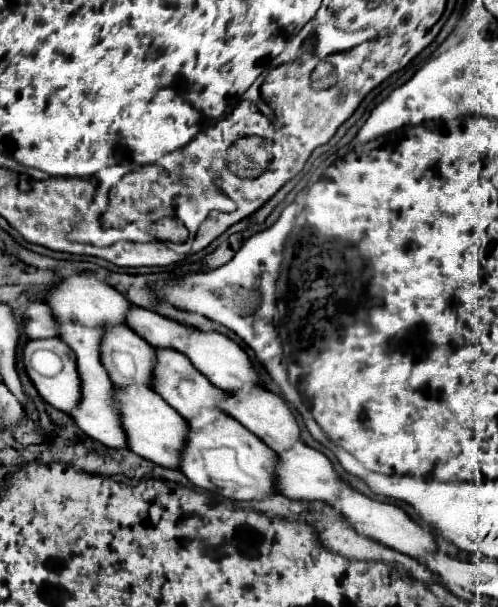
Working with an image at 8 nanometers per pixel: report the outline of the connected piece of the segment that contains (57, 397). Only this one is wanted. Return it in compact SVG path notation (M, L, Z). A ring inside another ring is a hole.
M61 338L49 340L29 340L23 350L23 360L27 366L27 374L33 380L37 392L57 410L71 414L81 400L81 378L77 372L77 360L73 350ZM35 350L53 350L63 360L63 370L57 376L41 376L29 366L31 352Z

